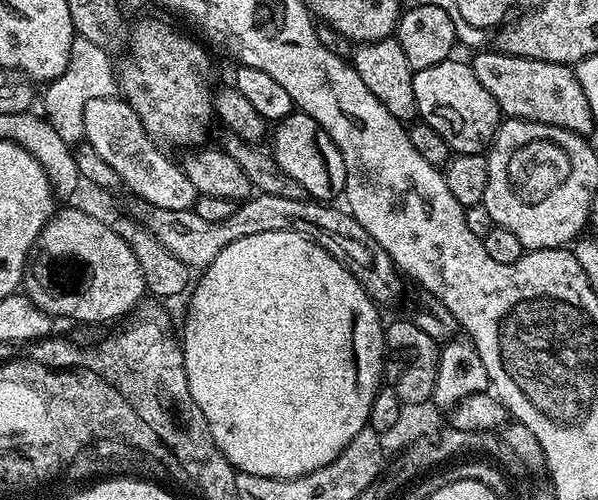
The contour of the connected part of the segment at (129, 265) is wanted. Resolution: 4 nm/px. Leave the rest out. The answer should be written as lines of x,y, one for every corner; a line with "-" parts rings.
60,207
35,239
22,287
48,316
80,320
83,324
107,324
119,320
139,304
147,283
133,250
125,246
105,219
98,220
79,208

